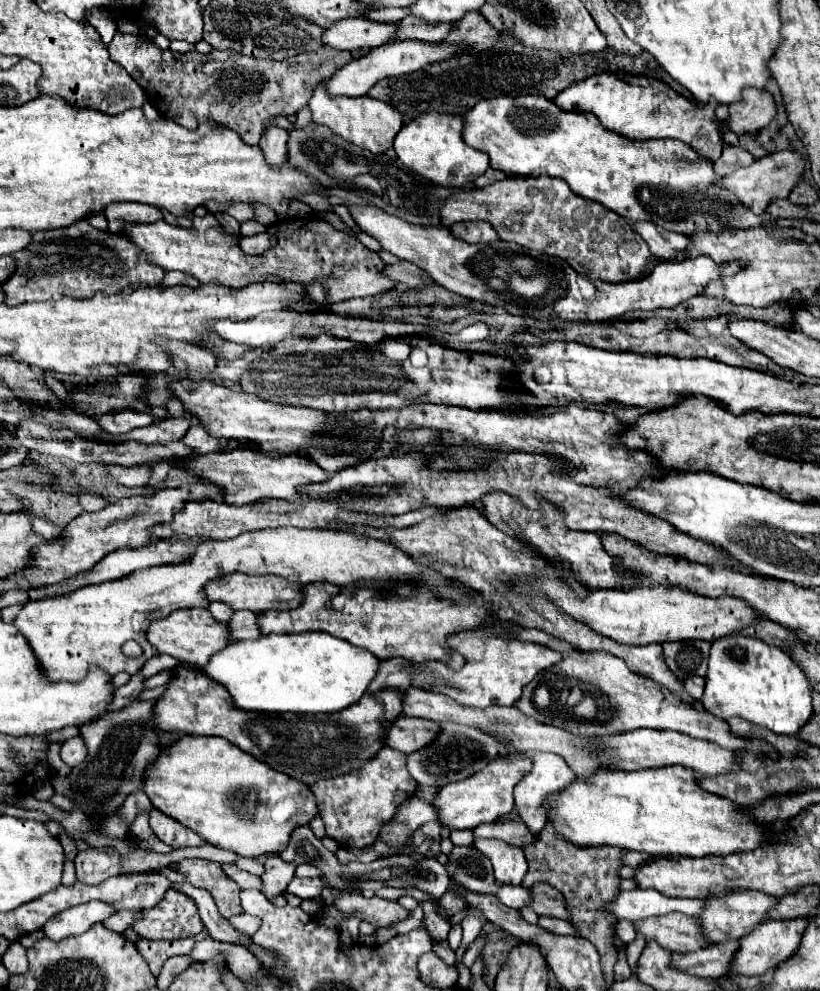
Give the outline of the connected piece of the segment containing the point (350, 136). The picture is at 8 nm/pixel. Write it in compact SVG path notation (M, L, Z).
M318 84L314 88L314 96L308 102L314 122L316 124L324 124L328 126L334 134L342 136L344 140L356 144L356 146L364 146L368 150L372 150L374 154L382 154L388 148L392 148L394 136L400 132L402 128L402 118L398 114L396 108L392 108L390 104L370 98L370 96L358 96L358 98L348 98L348 96L330 96L326 92L324 84Z

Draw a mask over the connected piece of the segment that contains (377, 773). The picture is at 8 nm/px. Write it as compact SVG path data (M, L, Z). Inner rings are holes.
M384 746L378 756L366 762L360 770L332 780L320 780L316 786L310 786L326 824L326 836L346 848L374 846L382 826L392 820L406 798L416 794L416 788L416 780L406 770L406 754L388 746Z

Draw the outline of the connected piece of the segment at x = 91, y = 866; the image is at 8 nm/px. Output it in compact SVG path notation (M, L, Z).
M92 848L80 852L74 860L76 880L84 884L100 884L120 872L120 854L114 848Z

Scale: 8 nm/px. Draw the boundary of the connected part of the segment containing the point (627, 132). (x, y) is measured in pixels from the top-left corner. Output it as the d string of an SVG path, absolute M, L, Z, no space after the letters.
M596 74L586 78L584 82L562 90L554 104L560 110L574 110L574 112L592 112L608 130L614 130L622 136L634 140L648 140L648 138L676 138L684 144L692 146L700 156L716 162L722 154L722 134L720 122L716 118L716 100L710 100L704 106L690 102L688 98L680 96L668 84L634 74Z

